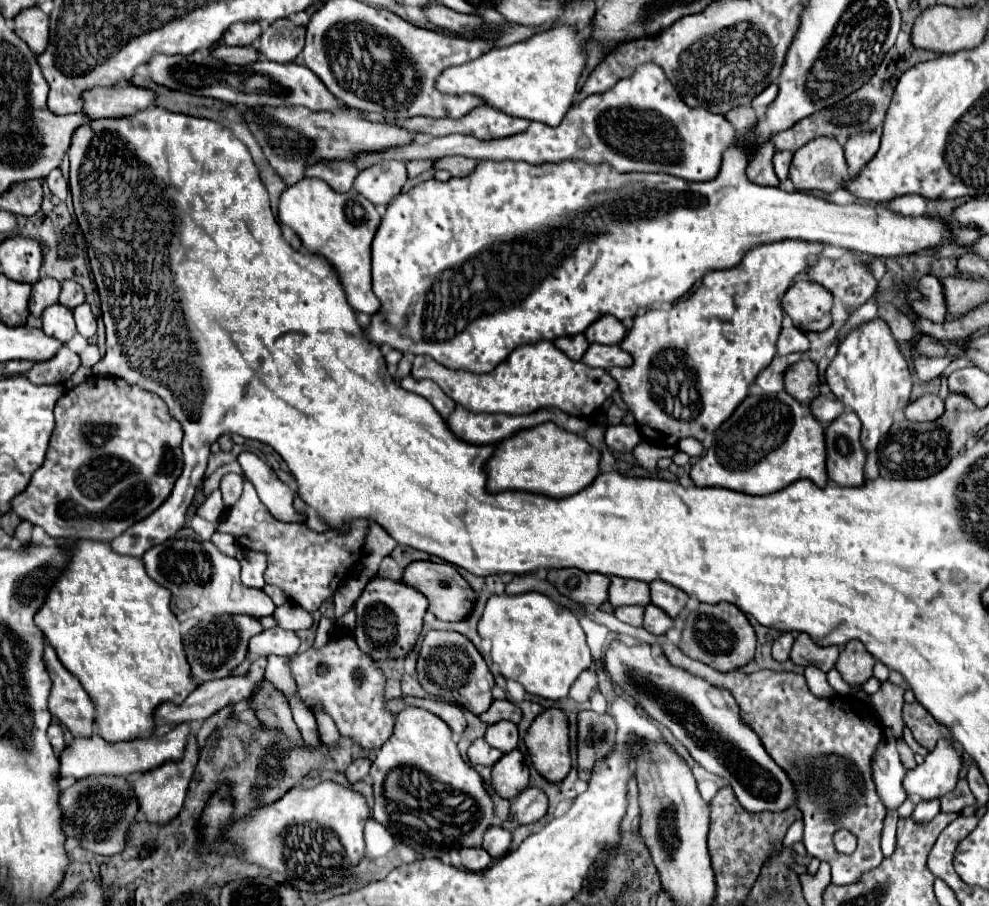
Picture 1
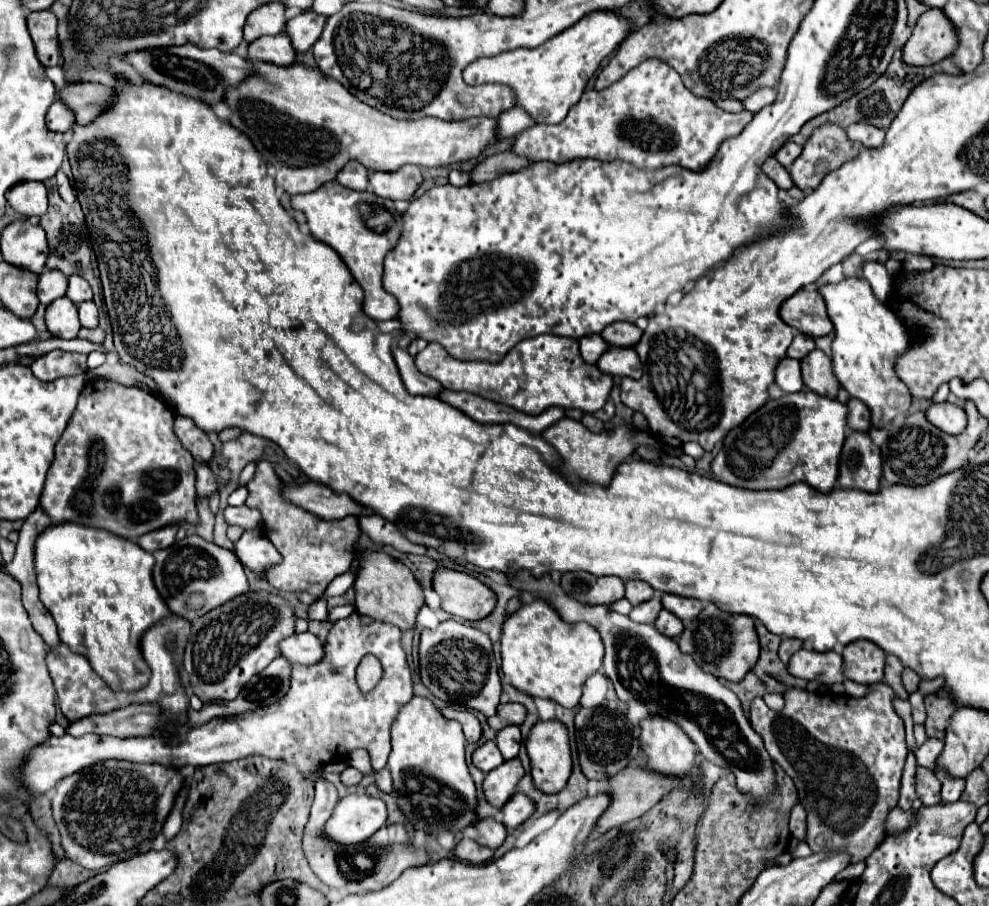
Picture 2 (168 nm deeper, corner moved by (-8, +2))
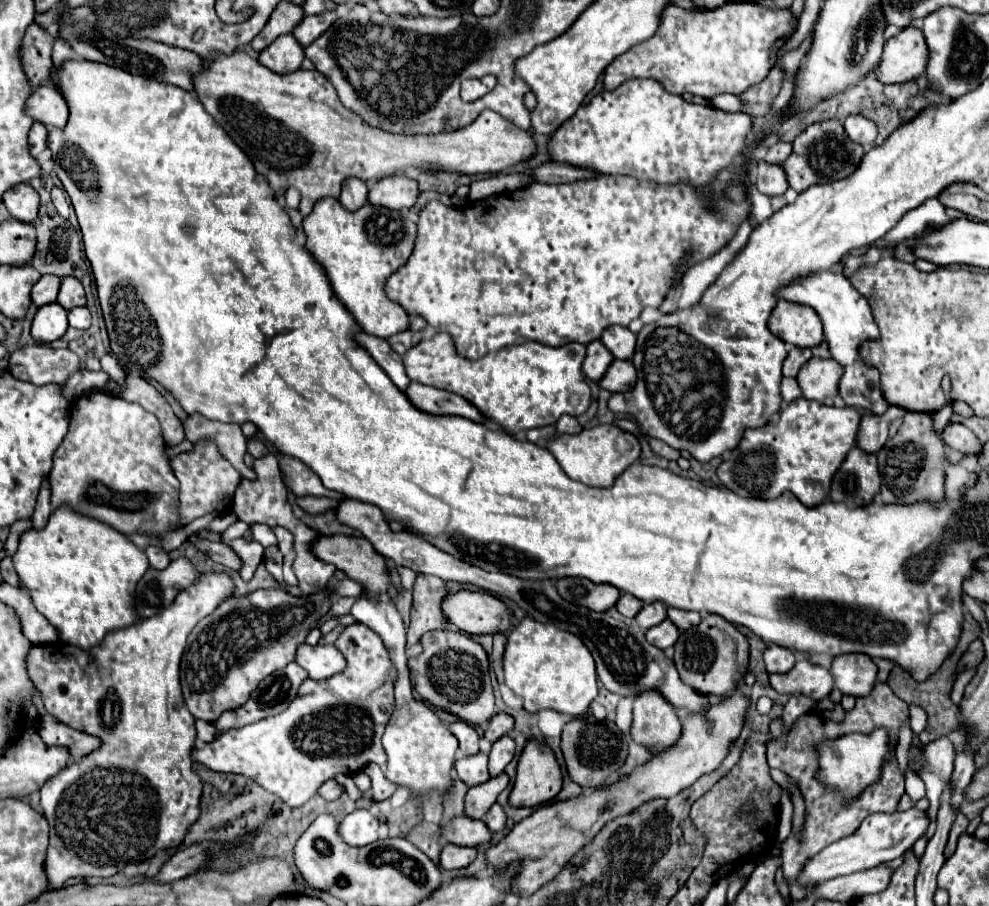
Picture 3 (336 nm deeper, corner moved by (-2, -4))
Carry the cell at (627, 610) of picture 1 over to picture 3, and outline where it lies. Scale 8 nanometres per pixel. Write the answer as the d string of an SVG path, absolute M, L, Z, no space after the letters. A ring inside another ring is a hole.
M653 602L653 604L645 604L643 610L635 616L637 624L641 628L651 628L651 626L657 626L661 620L667 618L667 606L661 604L661 602Z

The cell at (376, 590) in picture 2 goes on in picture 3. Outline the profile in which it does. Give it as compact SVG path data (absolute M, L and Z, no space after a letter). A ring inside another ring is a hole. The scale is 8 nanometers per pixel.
M333 534L333 536L319 536L315 542L311 542L311 552L327 562L333 564L337 570L345 572L351 580L361 582L365 586L365 594L381 594L385 590L391 592L391 582L389 582L389 574L385 568L385 560L373 552L373 546L369 544L369 540L365 540L363 536L345 536L345 534Z

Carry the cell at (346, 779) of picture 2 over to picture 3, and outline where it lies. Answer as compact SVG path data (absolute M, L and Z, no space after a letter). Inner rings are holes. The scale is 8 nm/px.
M327 780L327 782L317 790L317 794L323 796L325 800L337 800L337 798L341 796L341 792L343 792L343 786L337 784L335 780Z

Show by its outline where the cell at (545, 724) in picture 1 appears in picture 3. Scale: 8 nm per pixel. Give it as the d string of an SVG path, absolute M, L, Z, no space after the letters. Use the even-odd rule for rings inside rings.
M529 740L519 764L509 804L515 808L533 808L549 802L561 790L561 770L553 750L547 744Z

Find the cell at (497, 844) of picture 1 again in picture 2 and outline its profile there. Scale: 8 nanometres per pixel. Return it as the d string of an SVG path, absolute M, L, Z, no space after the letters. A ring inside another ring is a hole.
M481 818L477 822L477 828L479 828L479 836L475 840L479 844L491 848L491 850L497 850L505 842L505 838L509 834L507 828L501 822L493 820L493 818Z

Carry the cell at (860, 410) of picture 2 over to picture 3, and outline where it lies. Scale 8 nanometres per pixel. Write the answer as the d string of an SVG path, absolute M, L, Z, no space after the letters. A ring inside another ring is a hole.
M890 406L882 416L863 416L857 446L863 452L877 454L889 438L889 424L904 416L906 411L898 406Z

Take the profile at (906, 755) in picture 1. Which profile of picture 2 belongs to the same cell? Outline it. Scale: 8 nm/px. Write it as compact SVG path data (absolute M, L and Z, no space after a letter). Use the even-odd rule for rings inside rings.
M917 766L915 774L917 774L915 776L915 790L917 790L919 800L925 806L937 804L939 802L939 790L941 790L939 778L929 768L923 768L923 766Z

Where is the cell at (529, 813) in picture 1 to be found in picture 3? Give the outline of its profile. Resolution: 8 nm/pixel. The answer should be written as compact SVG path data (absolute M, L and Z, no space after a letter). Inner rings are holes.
M493 804L483 820L485 820L485 824L489 826L491 832L499 832L499 830L503 830L507 816L505 816L505 812L503 812L503 808L499 804Z

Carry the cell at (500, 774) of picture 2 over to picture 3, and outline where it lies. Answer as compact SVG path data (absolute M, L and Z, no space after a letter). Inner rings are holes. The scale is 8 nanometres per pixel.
M499 774L481 786L473 786L465 794L465 816L469 818L483 818L489 810L489 806L495 804L497 796L507 788L509 778L507 774Z

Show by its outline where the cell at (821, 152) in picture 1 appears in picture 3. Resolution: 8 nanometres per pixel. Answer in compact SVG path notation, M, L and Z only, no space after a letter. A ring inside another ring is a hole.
M823 120L823 122L811 124L805 132L801 132L793 140L793 152L787 156L783 170L787 174L789 186L801 194L813 184L829 184L833 180L851 176L851 172L857 168L857 164L861 164L863 156L865 156L865 148L857 142L851 142L845 136L843 122Z

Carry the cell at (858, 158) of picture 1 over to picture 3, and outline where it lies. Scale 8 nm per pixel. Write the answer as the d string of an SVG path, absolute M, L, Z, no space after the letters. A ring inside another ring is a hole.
M847 116L843 126L845 126L847 136L861 146L867 146L869 142L877 138L877 126L873 124L873 120L865 116Z

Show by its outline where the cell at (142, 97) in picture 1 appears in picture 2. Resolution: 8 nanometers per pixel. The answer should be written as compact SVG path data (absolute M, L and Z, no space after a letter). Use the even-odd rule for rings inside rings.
M93 82L69 84L61 90L61 98L75 112L77 124L89 124L97 116L101 116L111 106L115 94L117 94L115 88Z

